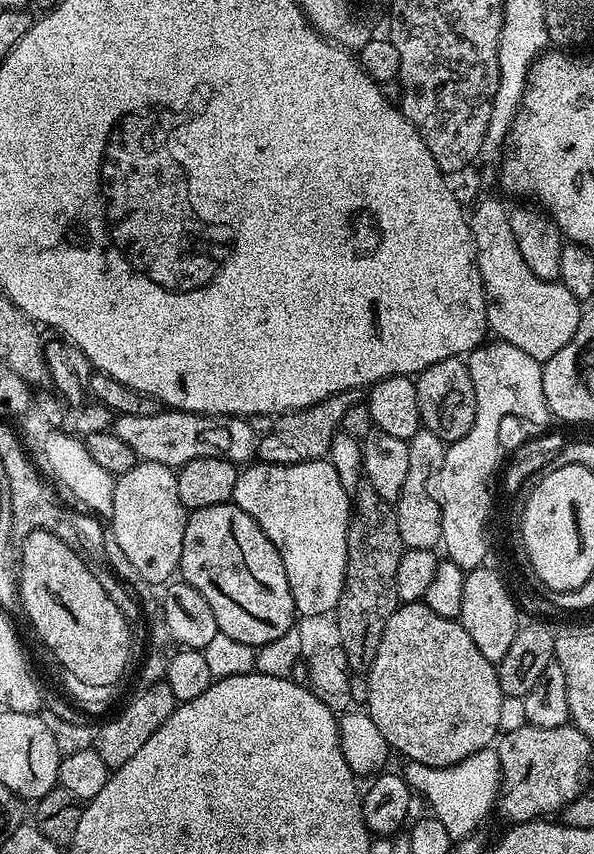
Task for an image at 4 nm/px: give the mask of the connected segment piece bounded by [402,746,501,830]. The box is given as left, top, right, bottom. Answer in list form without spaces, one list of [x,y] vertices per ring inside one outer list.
[[[489,746],[470,754],[462,762],[449,768],[427,768],[422,762],[407,761],[403,765],[402,775],[409,788],[420,792],[428,799],[431,815],[435,816],[442,826],[451,829],[454,822],[452,816],[457,816],[468,830],[476,824],[476,815],[480,812],[480,800],[495,801],[500,793],[500,763],[495,747]]]

